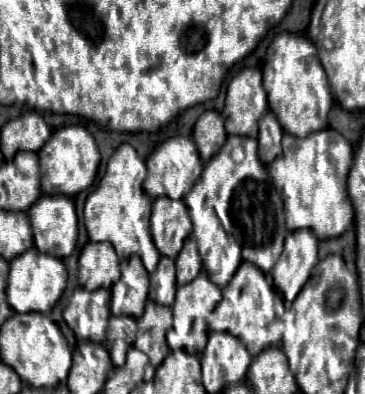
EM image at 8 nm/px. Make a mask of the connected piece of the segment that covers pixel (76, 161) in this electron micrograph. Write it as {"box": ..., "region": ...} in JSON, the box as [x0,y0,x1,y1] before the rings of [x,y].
{"box":[38,127,100,195],"region":[[[62,127],[56,129],[52,139],[38,151],[40,155],[40,173],[42,173],[42,191],[48,195],[76,195],[88,189],[98,173],[100,151],[94,137],[84,127]]]}

